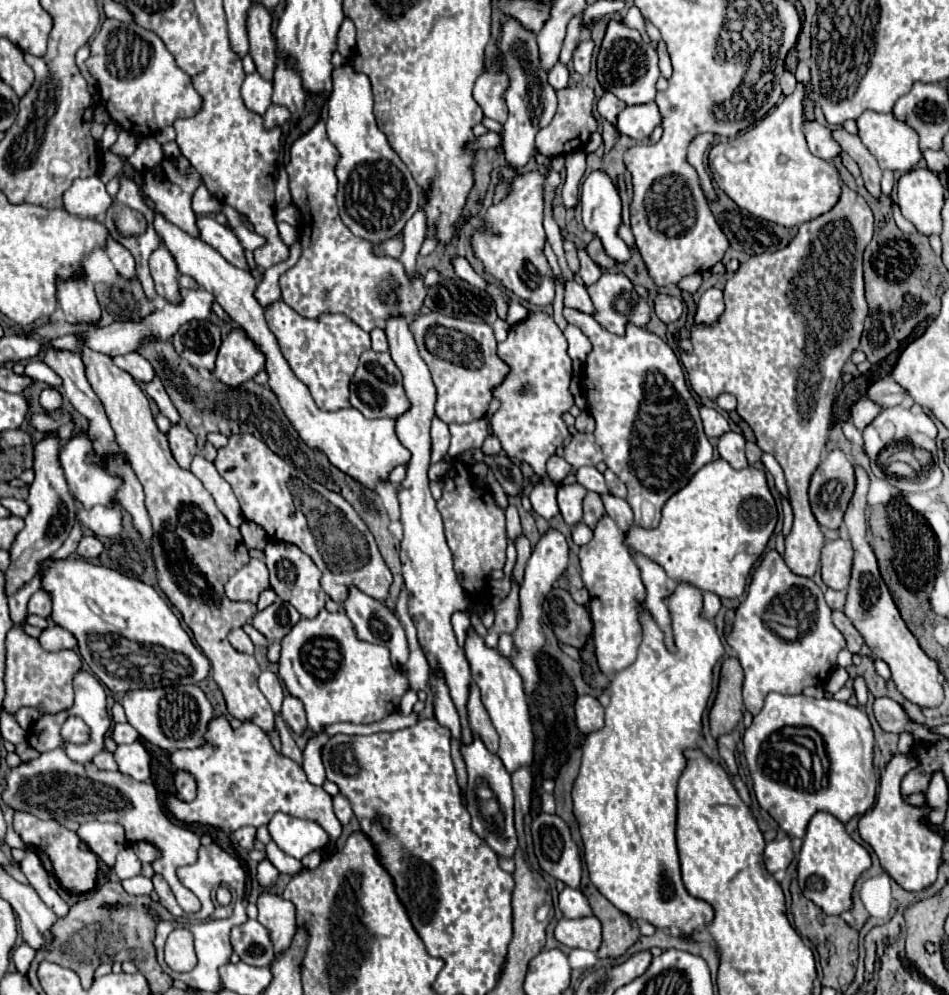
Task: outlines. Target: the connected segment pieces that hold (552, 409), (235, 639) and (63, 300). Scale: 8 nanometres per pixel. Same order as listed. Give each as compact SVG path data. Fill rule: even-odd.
M535 311L531 317L511 327L507 341L497 345L497 353L511 367L511 373L493 391L501 407L491 417L491 429L511 459L527 461L537 475L543 475L547 459L569 435L561 419L573 405L569 393L571 359L567 355L567 341L553 317L545 311Z
M233 629L229 633L229 643L241 651L241 653L247 653L247 655L253 655L253 643L249 639L249 635L243 631L243 629Z
M87 275L85 279L61 279L61 283L57 283L57 301L69 323L95 323L101 317L93 283Z

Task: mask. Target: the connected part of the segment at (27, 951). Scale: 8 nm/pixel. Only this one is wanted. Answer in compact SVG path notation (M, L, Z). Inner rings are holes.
M23 941L19 947L15 947L15 951L13 951L13 961L15 961L15 967L17 967L19 973L23 973L23 975L27 973L33 955L35 955L35 951L33 951L25 941Z

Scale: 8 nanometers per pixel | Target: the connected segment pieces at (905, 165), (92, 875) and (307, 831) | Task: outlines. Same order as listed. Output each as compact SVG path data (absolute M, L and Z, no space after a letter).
M865 111L857 119L857 135L865 143L865 147L871 151L871 155L877 159L881 169L891 169L891 171L911 171L917 161L921 159L921 149L919 149L919 139L917 133L907 127L905 123L897 121L891 113L875 113L875 111Z
M15 813L13 829L21 835L23 843L31 845L33 849L43 847L43 851L49 855L49 859L53 863L53 871L55 871L59 883L67 891L83 893L83 891L91 891L95 887L95 881L97 881L97 855L81 845L75 831L69 831L69 829L61 827L57 821L41 821L41 819L37 819L29 813Z
M275 813L267 827L277 847L295 859L303 859L313 849L323 849L329 841L329 835L315 821L303 821L287 813Z

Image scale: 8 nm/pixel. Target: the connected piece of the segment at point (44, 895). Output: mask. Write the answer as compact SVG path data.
M25 849L25 859L21 861L21 871L29 879L31 887L37 891L37 895L43 899L43 902L49 907L57 917L65 917L69 911L69 905L65 903L57 891L49 883L49 873L43 869L37 853L33 849Z

